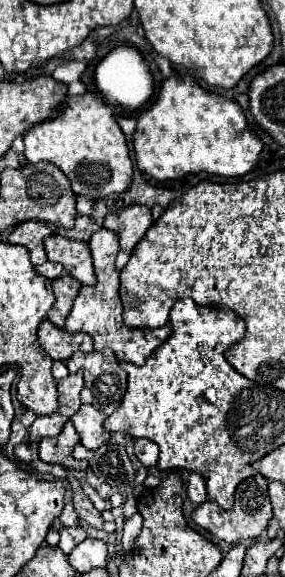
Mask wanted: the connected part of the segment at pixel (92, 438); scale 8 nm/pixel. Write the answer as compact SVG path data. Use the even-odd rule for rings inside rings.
M85 404L71 416L71 422L75 424L75 428L81 436L81 444L87 450L97 450L99 446L103 446L109 440L109 434L103 428L105 418L107 416L103 412L99 412L93 406L85 406Z

